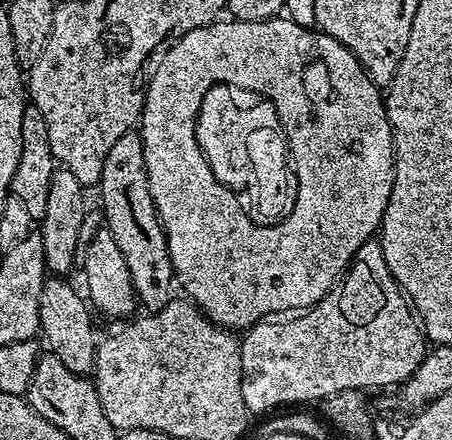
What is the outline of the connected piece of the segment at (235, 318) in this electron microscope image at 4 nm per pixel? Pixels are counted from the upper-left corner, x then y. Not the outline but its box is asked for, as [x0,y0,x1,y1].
[139,16,393,332]

